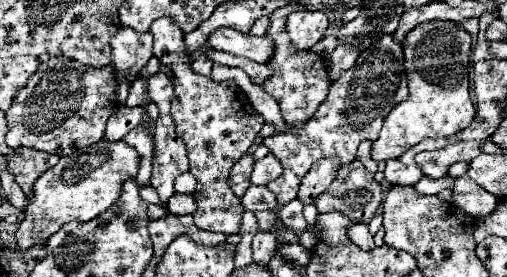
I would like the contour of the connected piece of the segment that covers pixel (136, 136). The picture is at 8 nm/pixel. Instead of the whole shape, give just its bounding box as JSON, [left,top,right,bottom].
[123,122,153,184]

